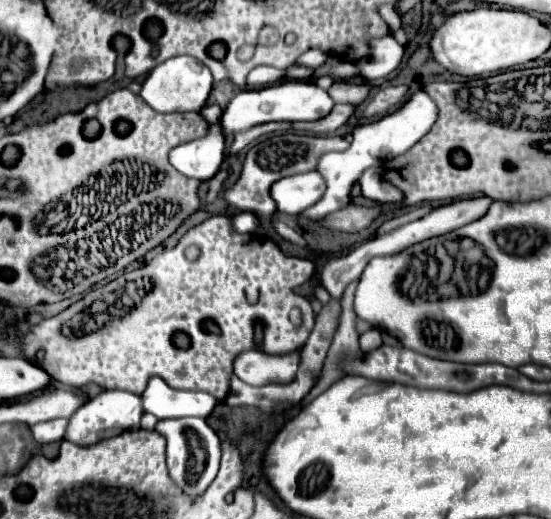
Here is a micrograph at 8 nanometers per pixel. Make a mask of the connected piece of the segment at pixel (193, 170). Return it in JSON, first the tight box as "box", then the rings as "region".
{"box":[168,124,224,178],"region":[[[210,124],[206,136],[172,148],[168,158],[170,164],[188,178],[212,178],[224,158],[224,134],[220,124]]]}

